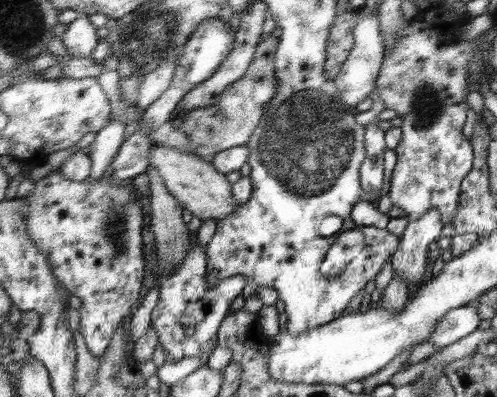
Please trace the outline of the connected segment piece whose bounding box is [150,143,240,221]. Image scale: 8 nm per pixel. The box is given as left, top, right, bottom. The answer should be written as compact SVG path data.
M153 143L150 169L156 169L159 172L164 179L165 187L172 193L172 196L201 221L222 220L225 216L231 215L240 205L235 200L234 193L231 191L231 183L226 179L226 175L203 157L180 152L178 148L168 148L166 145Z

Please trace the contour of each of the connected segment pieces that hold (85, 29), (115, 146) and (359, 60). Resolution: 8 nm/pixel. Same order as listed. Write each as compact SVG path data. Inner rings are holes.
M78 13L77 19L68 24L68 30L59 36L68 52L74 57L88 58L102 39L97 35L97 27L88 14Z
M111 117L110 123L97 132L90 145L91 171L89 178L103 178L106 168L112 164L126 135L124 129L127 122Z
M369 12L361 18L355 26L355 47L352 48L352 56L347 56L339 76L334 79L339 87L341 101L349 107L356 107L358 102L371 96L375 90L378 74L385 57L385 48L382 35L380 34L378 13Z

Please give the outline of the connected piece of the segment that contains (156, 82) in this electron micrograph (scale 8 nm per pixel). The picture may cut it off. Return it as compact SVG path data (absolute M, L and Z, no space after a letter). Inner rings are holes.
M177 58L164 59L160 66L143 76L138 89L136 108L147 109L171 86L176 62Z

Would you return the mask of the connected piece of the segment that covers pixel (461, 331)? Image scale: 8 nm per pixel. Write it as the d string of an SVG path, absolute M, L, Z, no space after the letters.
M472 306L453 309L444 314L443 319L436 325L435 332L428 337L428 343L438 346L439 349L455 344L476 330L479 330L480 316Z

